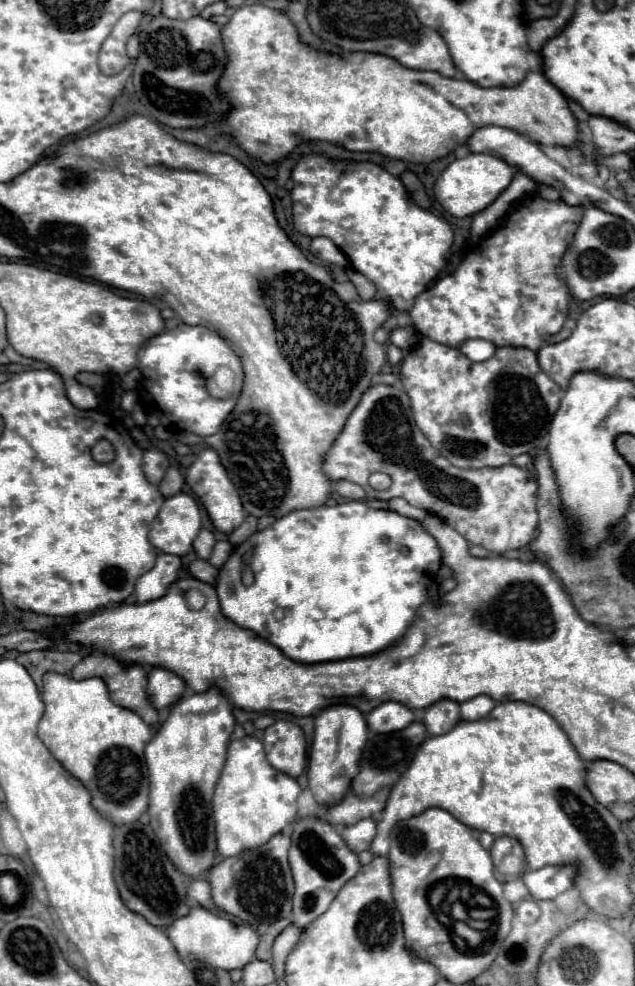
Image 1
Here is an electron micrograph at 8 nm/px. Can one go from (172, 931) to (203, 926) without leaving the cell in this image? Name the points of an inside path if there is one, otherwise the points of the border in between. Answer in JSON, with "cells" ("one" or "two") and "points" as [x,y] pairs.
{"cells":"one","points":[[188,936]]}

